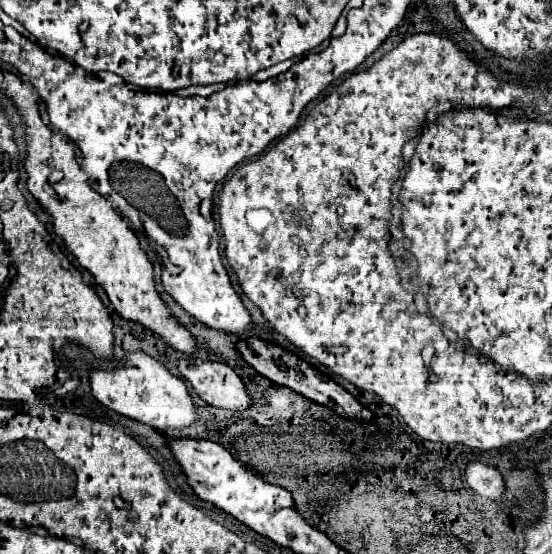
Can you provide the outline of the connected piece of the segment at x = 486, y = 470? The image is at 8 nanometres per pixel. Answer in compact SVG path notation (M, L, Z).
M469 462L467 466L467 484L481 496L501 502L501 496L505 492L505 482L501 474L483 462Z

